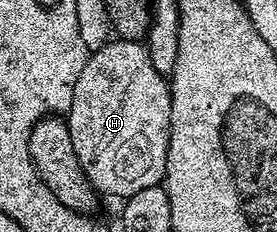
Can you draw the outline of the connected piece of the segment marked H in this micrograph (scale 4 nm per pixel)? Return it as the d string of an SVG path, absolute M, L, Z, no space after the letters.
M113 39L95 48L75 82L66 124L76 158L96 191L126 200L141 190L158 187L165 176L170 138L171 100L166 77L155 70L148 49L134 40Z

